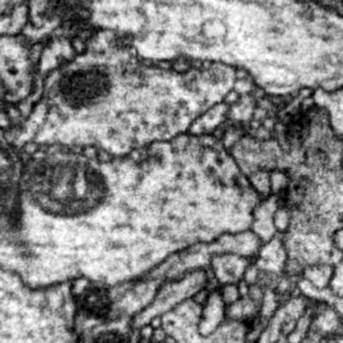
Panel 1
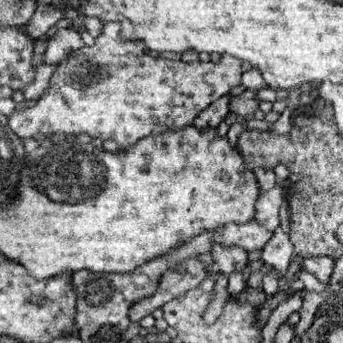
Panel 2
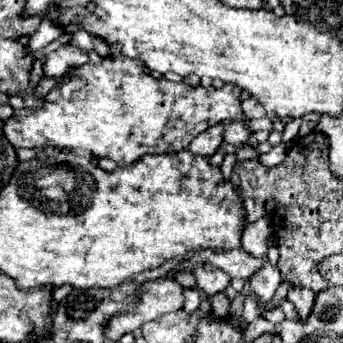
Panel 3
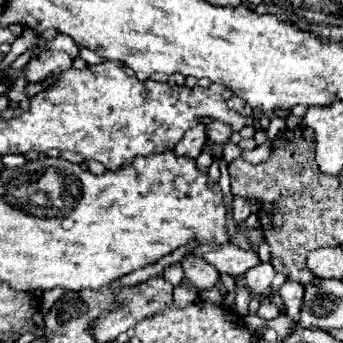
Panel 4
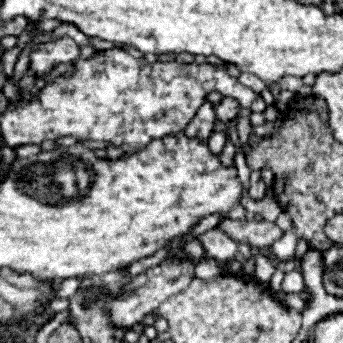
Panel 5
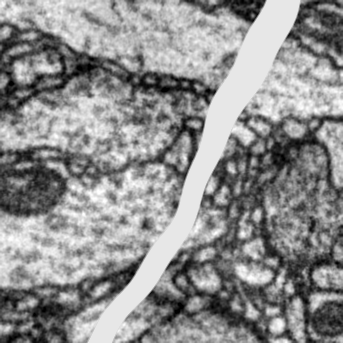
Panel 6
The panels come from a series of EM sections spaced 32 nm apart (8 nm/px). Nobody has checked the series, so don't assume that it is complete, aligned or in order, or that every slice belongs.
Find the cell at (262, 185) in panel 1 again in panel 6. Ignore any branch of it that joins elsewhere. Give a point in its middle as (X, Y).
(245, 227)

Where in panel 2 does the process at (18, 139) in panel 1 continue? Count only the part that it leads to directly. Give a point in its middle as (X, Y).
(115, 91)

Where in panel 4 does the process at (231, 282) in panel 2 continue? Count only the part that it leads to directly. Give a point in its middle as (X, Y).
(213, 296)

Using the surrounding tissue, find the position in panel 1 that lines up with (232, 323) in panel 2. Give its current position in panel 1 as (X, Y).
(228, 331)

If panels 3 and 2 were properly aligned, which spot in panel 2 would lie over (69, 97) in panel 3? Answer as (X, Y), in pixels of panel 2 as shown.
(69, 84)

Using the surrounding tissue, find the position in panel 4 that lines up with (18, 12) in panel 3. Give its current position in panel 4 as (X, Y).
(0, 17)

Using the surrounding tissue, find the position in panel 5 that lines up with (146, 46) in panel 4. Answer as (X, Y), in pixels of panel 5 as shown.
(152, 26)

